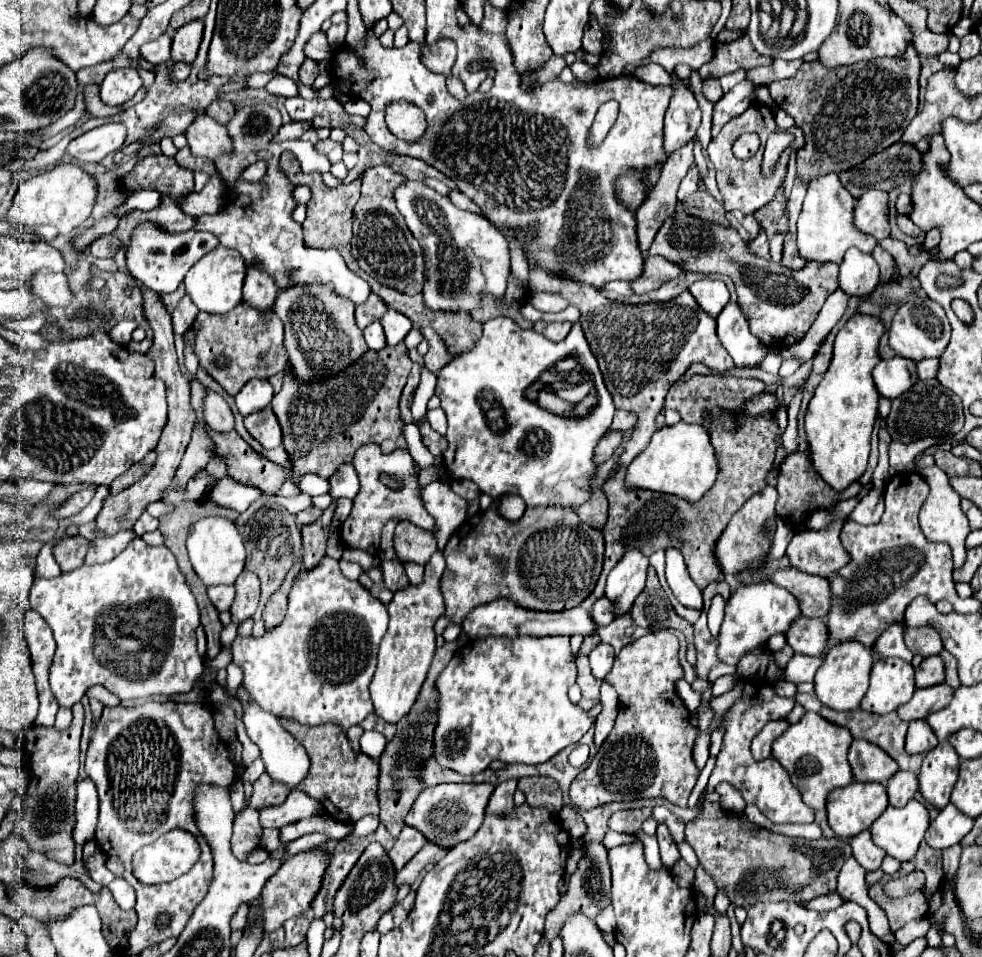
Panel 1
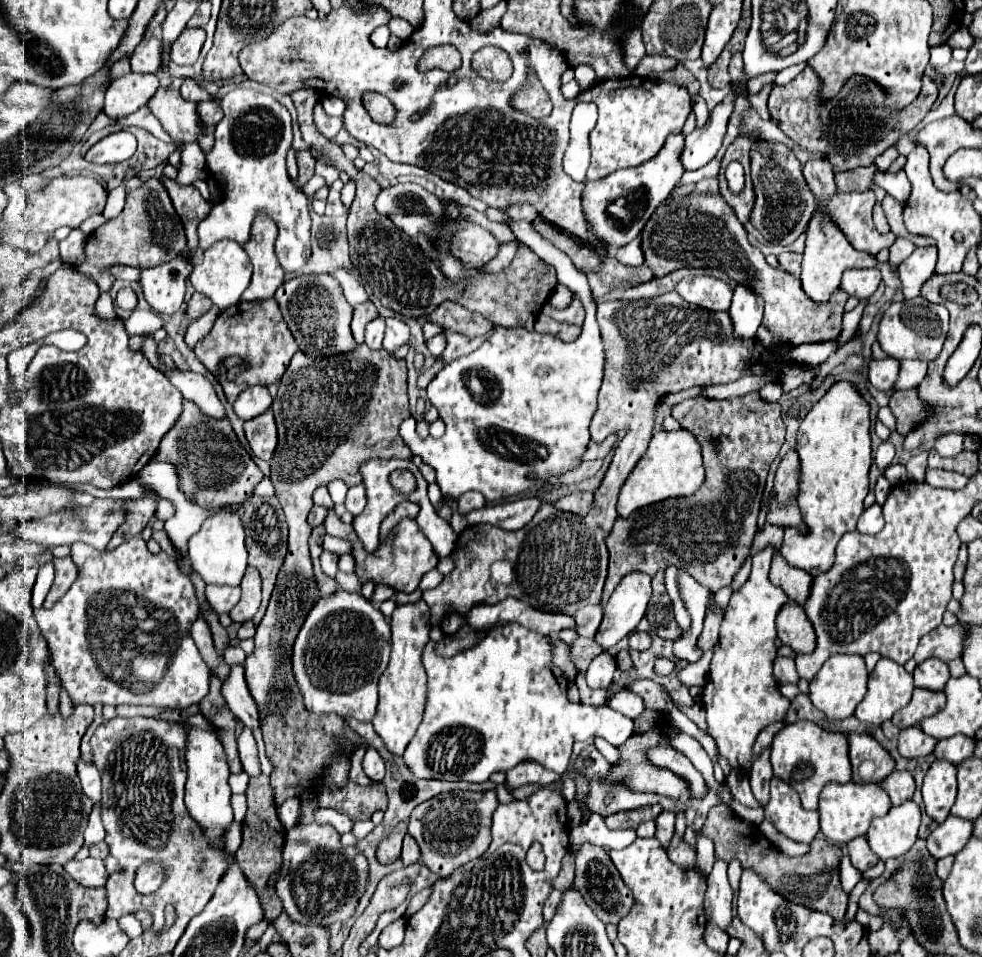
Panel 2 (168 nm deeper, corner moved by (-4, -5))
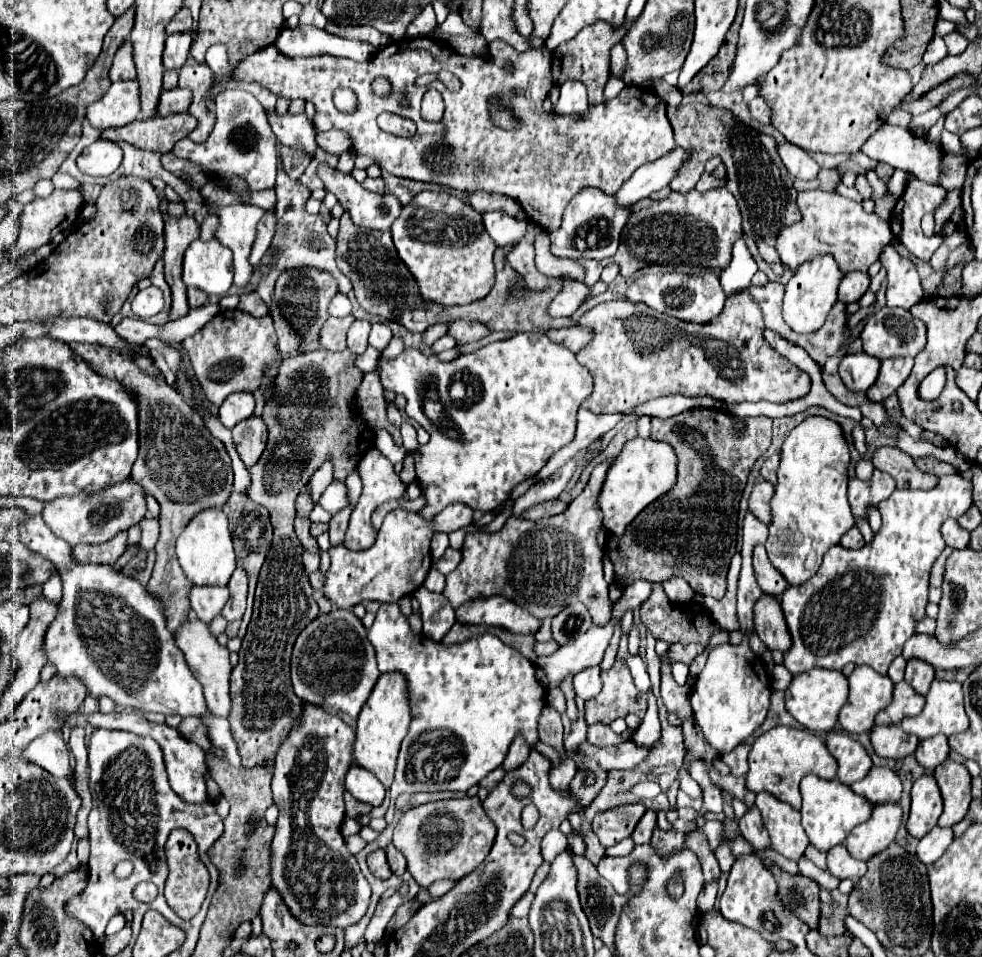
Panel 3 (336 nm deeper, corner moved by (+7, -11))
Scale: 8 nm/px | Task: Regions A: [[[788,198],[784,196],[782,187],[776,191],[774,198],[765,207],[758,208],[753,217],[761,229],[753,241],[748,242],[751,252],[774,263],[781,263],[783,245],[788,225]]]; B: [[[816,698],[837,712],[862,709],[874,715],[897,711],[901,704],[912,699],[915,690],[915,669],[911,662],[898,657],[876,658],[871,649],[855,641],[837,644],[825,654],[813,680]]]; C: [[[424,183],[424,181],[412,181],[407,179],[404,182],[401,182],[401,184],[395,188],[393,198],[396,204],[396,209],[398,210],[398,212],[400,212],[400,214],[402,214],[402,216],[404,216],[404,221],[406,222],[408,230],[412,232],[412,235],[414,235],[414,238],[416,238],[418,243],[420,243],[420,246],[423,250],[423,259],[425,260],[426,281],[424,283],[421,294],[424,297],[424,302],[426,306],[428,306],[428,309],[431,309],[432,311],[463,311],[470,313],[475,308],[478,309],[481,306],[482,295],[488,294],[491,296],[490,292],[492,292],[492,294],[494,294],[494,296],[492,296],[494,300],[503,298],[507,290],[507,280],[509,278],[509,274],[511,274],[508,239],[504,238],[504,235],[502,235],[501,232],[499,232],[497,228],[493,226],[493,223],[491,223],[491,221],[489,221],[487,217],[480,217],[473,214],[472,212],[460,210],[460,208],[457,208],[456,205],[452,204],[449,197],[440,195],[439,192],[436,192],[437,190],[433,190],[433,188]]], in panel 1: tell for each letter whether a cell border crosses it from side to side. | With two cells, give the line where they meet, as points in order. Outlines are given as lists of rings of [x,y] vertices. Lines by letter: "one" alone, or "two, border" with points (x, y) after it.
A: two, border (761, 229), (767, 239), (771, 258)
B: two, border (876, 658), (871, 666), (867, 689), (859, 702), (859, 706)
C: one

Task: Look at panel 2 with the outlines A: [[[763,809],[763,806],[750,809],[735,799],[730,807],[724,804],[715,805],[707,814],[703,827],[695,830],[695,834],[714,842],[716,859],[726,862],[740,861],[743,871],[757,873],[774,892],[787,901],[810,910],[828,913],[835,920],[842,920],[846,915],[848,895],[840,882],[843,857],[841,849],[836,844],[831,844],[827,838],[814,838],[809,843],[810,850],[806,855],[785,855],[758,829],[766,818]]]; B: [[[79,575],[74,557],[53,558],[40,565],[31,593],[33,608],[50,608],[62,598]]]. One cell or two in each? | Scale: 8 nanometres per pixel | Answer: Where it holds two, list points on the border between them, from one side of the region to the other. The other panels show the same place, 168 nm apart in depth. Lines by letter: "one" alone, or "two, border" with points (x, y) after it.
A: two, border (729, 807), (739, 816), (757, 827)
B: two, border (55, 558), (53, 560), (54, 578), (42, 603), (43, 605)

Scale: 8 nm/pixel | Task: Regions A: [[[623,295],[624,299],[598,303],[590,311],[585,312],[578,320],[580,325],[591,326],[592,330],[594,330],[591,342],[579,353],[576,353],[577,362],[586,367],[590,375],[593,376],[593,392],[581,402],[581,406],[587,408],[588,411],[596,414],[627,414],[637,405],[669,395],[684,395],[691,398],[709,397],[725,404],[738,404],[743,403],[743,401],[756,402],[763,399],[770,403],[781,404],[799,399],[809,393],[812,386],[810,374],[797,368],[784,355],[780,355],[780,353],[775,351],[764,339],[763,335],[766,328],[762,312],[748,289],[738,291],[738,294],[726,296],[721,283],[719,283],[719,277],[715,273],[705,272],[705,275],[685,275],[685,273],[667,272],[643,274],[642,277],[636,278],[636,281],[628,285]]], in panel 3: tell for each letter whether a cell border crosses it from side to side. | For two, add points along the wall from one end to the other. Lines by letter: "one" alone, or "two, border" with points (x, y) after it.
A: two, border (726, 296), (722, 311), (706, 323), (680, 320), (643, 302), (623, 299)

